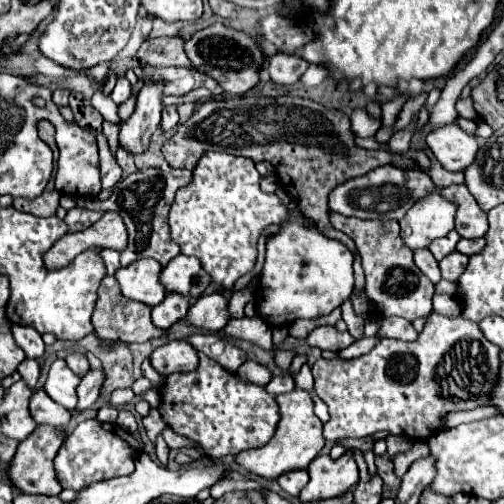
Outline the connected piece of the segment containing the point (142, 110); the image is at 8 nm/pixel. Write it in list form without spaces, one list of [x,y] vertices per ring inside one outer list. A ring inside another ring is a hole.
[[[150,79],[142,83],[134,115],[120,127],[120,145],[130,153],[140,153],[148,147],[150,135],[160,125],[160,113],[164,109],[164,85],[162,79]]]

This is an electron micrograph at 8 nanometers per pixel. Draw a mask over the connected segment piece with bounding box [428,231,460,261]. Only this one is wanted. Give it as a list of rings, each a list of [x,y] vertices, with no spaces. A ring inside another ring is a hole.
[[[450,231],[446,237],[440,237],[440,239],[436,239],[428,249],[432,251],[432,255],[440,261],[440,259],[444,259],[448,253],[452,253],[454,249],[456,249],[456,243],[460,241],[460,235],[456,233],[456,231]]]

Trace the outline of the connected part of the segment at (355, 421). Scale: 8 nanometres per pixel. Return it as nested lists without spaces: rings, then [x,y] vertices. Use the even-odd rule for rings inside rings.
[[[438,313],[430,315],[430,321],[424,325],[422,333],[418,335],[416,341],[400,341],[400,339],[382,339],[370,353],[354,357],[354,359],[318,359],[314,363],[314,389],[318,393],[318,397],[328,405],[330,409],[330,421],[324,423],[324,439],[326,441],[342,441],[346,437],[366,437],[366,435],[374,435],[378,431],[386,431],[390,435],[402,435],[408,437],[410,441],[428,441],[432,435],[436,435],[438,431],[446,429],[446,417],[452,411],[460,411],[460,409],[468,409],[468,407],[482,407],[490,403],[490,393],[498,383],[498,371],[500,371],[500,349],[486,341],[484,333],[480,331],[478,325],[474,325],[472,321],[466,321],[462,317],[442,317]]]

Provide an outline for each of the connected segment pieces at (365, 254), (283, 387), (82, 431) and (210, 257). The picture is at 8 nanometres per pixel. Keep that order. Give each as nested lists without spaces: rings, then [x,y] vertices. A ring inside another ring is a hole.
[[[332,211],[330,223],[334,229],[344,231],[348,237],[354,239],[366,273],[366,297],[380,307],[384,317],[398,315],[408,321],[414,321],[418,317],[426,317],[432,313],[434,283],[414,265],[412,251],[404,245],[400,237],[398,221],[364,221],[358,217],[346,217]]]
[[[276,375],[270,379],[268,385],[264,385],[266,393],[272,395],[282,395],[282,393],[290,393],[295,388],[295,380],[291,375]]]
[[[88,419],[82,421],[72,431],[72,435],[68,435],[66,443],[60,447],[54,459],[54,469],[62,489],[78,491],[82,489],[82,485],[90,485],[94,481],[114,479],[134,473],[134,459],[142,447],[144,447],[142,439],[124,431],[116,423],[102,423],[98,419]]]
[[[206,151],[192,171],[192,181],[186,187],[178,189],[174,203],[170,205],[170,237],[180,247],[180,253],[194,255],[200,259],[202,269],[212,277],[212,283],[216,283],[220,289],[232,289],[240,277],[254,271],[260,235],[268,225],[284,223],[288,219],[288,207],[276,193],[264,193],[260,189],[260,179],[262,177],[256,171],[252,159],[218,151]]]

